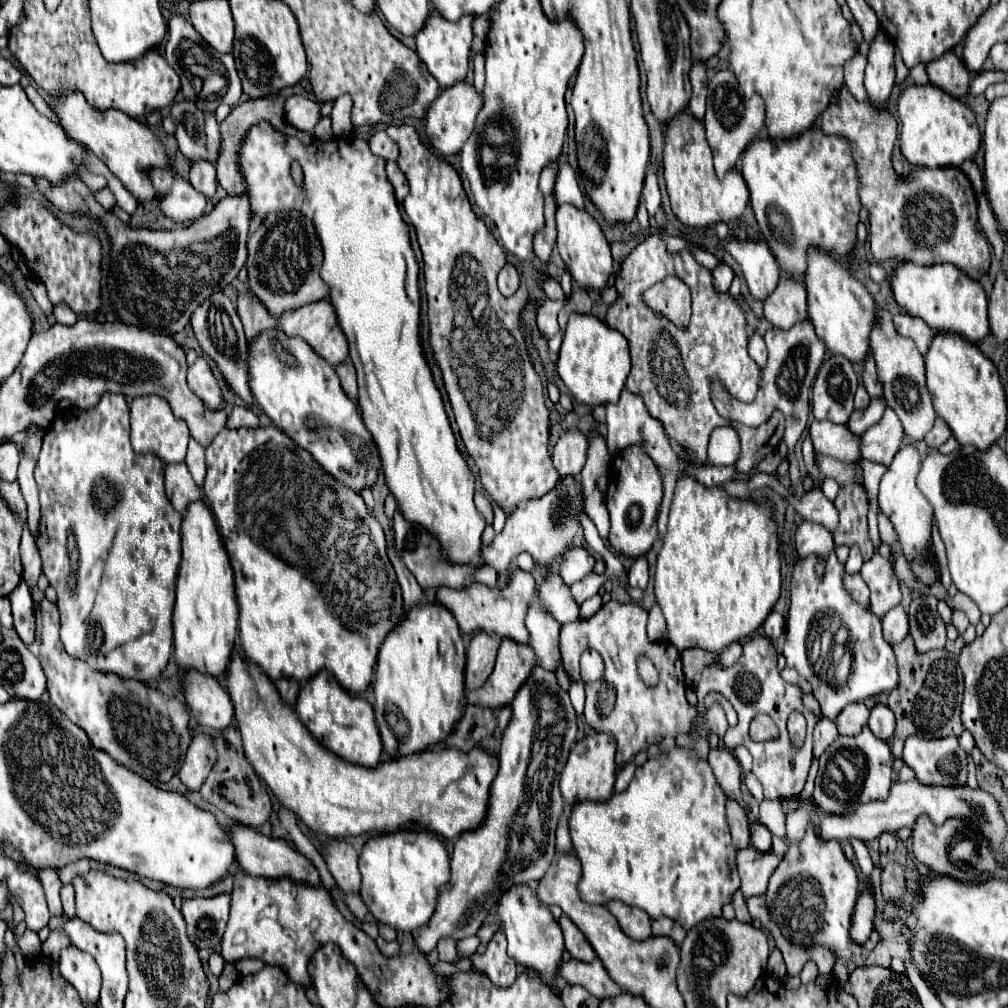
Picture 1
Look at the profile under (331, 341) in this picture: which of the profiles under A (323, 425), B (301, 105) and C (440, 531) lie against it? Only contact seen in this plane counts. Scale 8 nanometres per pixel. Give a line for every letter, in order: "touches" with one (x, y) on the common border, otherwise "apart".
A: touches (307, 344)
B: apart
C: touches (339, 325)

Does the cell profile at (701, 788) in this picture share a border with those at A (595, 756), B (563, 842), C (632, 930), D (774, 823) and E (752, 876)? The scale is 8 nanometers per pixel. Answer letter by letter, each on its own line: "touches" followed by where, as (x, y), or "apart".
A: touches (592, 800)
B: touches (568, 831)
C: touches (631, 906)
D: apart
E: touches (737, 871)

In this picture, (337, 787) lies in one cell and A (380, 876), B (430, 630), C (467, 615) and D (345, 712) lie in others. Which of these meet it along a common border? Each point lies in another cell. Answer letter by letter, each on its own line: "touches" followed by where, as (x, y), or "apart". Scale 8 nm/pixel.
A: touches (411, 830)
B: touches (416, 753)
C: apart
D: touches (327, 747)

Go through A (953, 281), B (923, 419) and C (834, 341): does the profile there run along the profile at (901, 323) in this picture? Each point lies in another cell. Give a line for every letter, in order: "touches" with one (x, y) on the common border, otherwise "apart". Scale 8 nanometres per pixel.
A: touches (918, 316)
B: touches (905, 336)
C: apart

